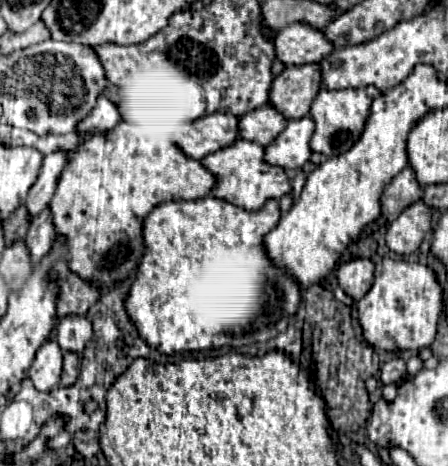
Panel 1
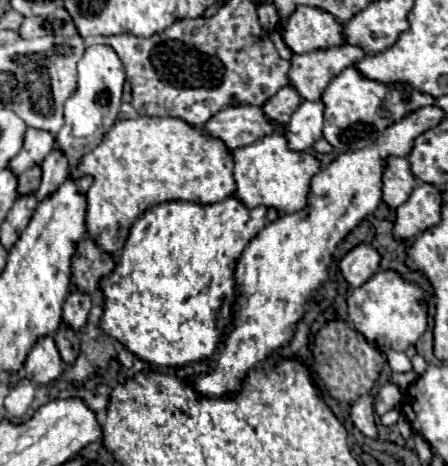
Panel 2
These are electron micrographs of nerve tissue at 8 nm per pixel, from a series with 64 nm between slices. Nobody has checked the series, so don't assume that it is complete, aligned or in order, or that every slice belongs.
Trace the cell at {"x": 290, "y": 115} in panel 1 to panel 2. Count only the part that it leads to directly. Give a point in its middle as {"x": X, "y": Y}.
{"x": 309, "y": 72}

